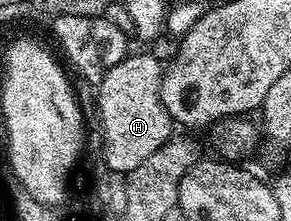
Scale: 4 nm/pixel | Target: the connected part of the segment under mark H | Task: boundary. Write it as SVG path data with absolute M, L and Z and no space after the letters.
M127 54L125 59L112 65L108 73L97 84L98 91L98 123L102 126L102 159L104 167L120 174L127 174L132 169L137 169L144 161L160 149L165 142L171 139L172 120L164 109L162 100L162 72L163 64L158 64L154 55Z

